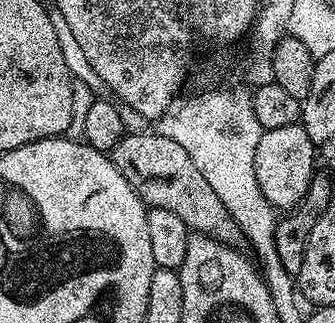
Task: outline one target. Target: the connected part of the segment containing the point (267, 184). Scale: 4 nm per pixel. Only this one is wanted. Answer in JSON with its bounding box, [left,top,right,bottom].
[255,123,315,209]

